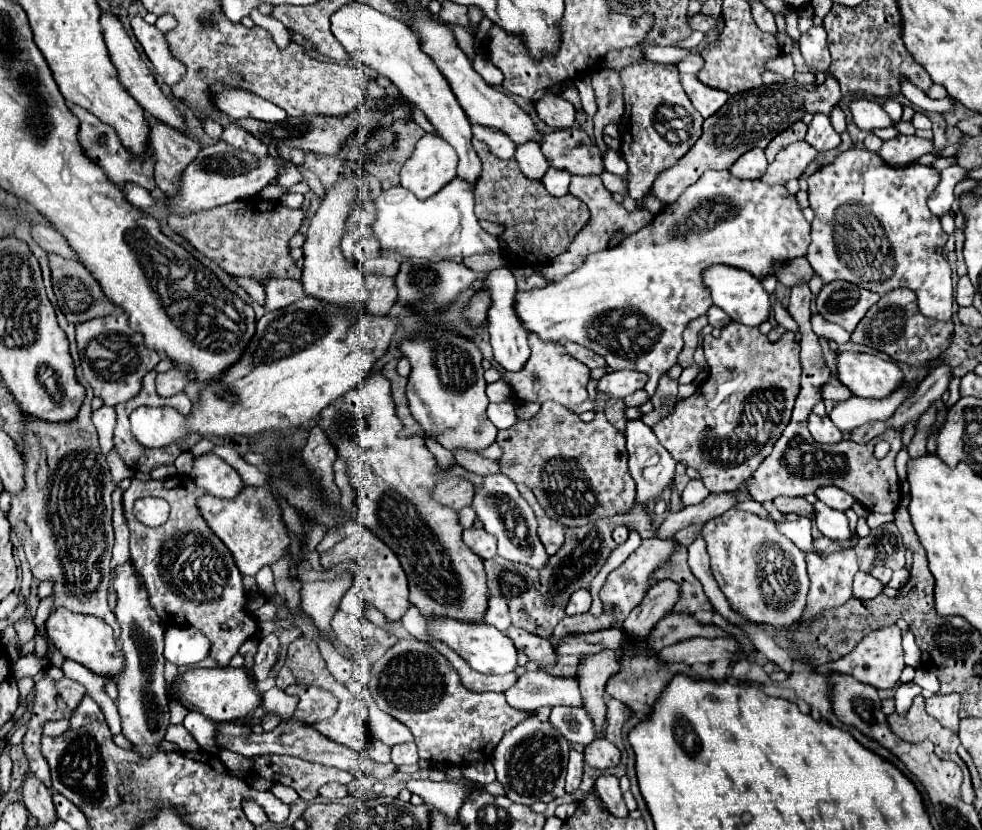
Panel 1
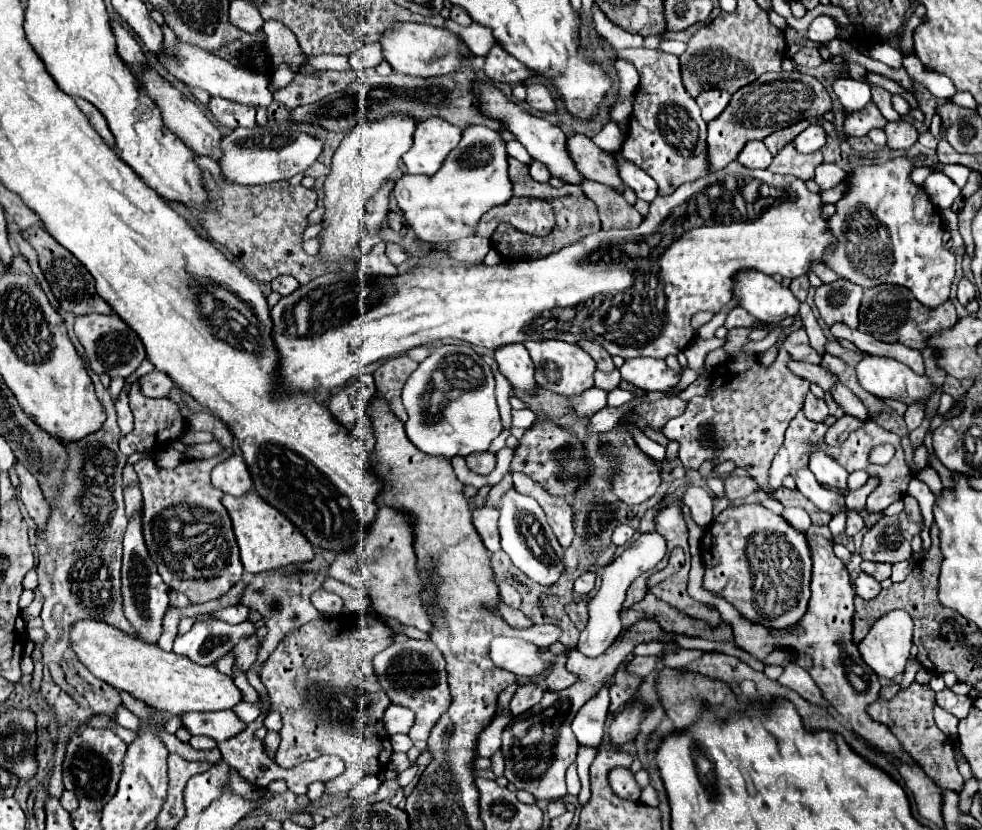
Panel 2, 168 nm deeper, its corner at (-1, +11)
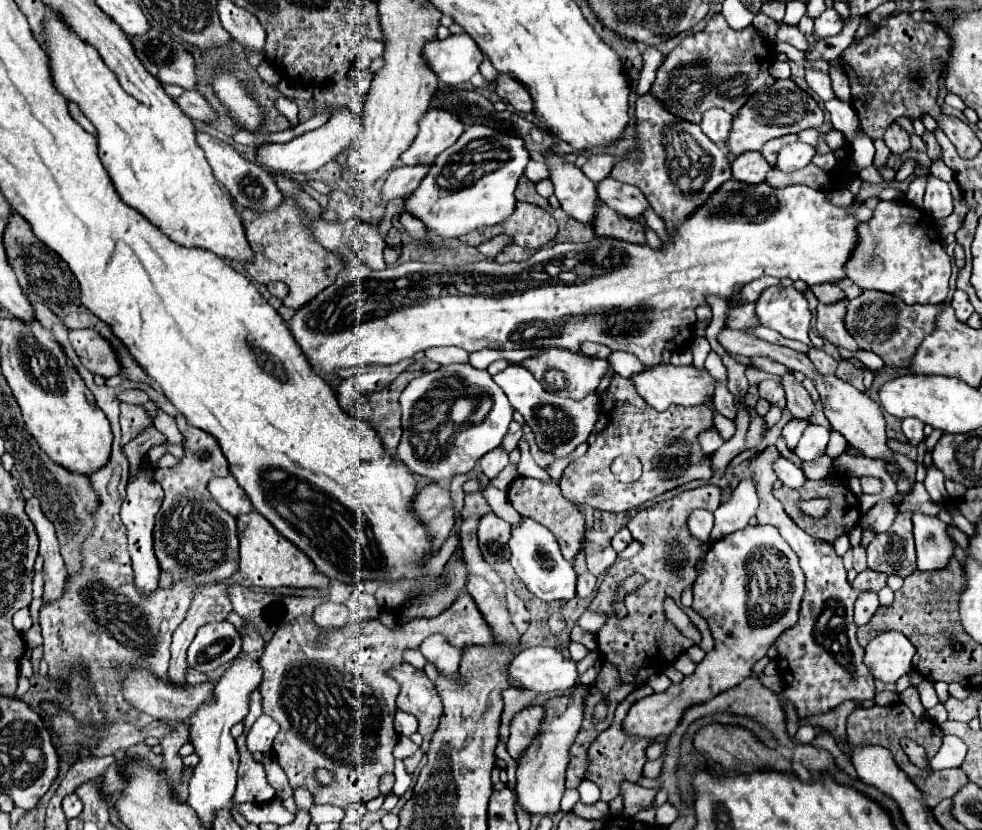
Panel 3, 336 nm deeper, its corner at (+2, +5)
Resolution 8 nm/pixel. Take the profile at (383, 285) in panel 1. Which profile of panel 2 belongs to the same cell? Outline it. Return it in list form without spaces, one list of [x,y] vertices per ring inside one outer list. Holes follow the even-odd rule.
[[[378,242],[370,252],[366,252],[362,256],[362,260],[358,262],[358,270],[362,274],[384,274],[384,276],[396,276],[398,270],[396,266],[386,258],[384,254],[386,242]]]

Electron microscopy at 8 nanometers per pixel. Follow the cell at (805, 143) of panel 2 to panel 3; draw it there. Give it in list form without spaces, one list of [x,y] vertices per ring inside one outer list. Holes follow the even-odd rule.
[[[797,140],[797,142],[781,148],[775,166],[781,168],[783,172],[793,172],[793,170],[805,168],[811,162],[813,156],[815,156],[815,148],[811,144],[805,144],[805,142]]]

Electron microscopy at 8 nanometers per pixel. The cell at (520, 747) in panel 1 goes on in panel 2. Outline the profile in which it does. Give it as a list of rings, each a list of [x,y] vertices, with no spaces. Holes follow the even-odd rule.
[[[642,620],[642,622],[634,624],[630,630],[632,632],[628,636],[624,636],[624,640],[616,640],[610,646],[610,650],[606,650],[598,658],[588,658],[588,656],[582,656],[578,650],[572,650],[568,654],[566,668],[578,676],[578,682],[574,682],[566,690],[558,690],[558,692],[546,690],[542,700],[534,708],[530,708],[522,716],[512,718],[512,722],[506,726],[506,730],[502,734],[502,752],[504,752],[504,758],[506,758],[504,776],[518,790],[530,792],[536,800],[558,800],[558,798],[566,796],[564,774],[566,774],[566,768],[576,760],[576,752],[578,752],[578,742],[576,742],[576,736],[570,728],[570,720],[574,718],[574,712],[578,712],[578,708],[582,708],[582,704],[586,704],[586,700],[590,700],[598,694],[598,690],[602,688],[606,678],[610,678],[616,672],[618,664],[628,656],[628,652],[634,650],[636,644],[650,642],[650,640],[675,642],[684,649],[697,649],[704,652],[715,651],[737,657],[756,671],[762,672],[765,667],[763,662],[739,648],[734,642],[713,642],[699,637],[666,634],[654,620]],[[522,720],[528,722],[528,728],[518,732],[516,724],[522,722]]]

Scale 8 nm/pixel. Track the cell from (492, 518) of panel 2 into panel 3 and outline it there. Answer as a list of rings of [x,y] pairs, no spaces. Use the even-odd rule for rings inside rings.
[[[493,512],[481,516],[479,520],[479,548],[489,564],[509,560],[509,552],[505,550],[509,538],[509,522],[501,520]]]

